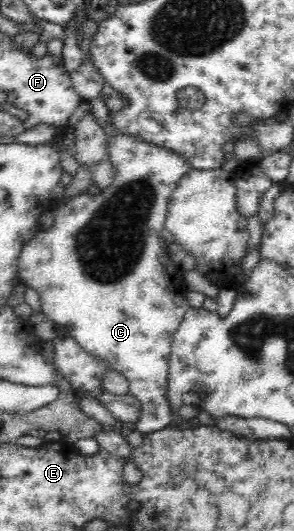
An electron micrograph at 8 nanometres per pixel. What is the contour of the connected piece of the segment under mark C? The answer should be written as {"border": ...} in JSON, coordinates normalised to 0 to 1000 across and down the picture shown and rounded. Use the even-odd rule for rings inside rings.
{"border":[[[344,183],[306,192],[313,217],[361,254],[367,301],[391,320],[384,347],[344,365],[269,369],[241,380],[194,384],[180,426],[133,435],[71,467],[61,486],[61,522],[71,533],[122,546],[143,588],[177,603],[204,631],[252,637],[303,667],[361,678],[381,697],[415,704],[442,723],[442,742],[476,753],[480,787],[449,800],[486,819],[561,806],[588,780],[568,755],[568,701],[585,637],[646,580],[588,580],[588,557],[622,539],[626,512],[548,465],[544,441],[558,431],[575,377],[605,343],[656,320],[629,296],[588,282],[541,277],[452,254],[405,250],[374,232],[371,207]]]}

